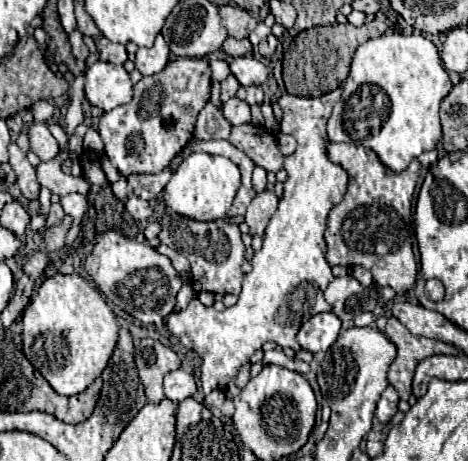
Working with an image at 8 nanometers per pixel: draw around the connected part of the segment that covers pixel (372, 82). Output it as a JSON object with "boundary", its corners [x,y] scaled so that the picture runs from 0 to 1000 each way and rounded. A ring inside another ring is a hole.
{"boundary":[[[821,74],[765,100],[726,221],[701,260],[705,308],[748,308],[795,321],[812,351],[859,373],[876,347],[927,325],[944,299],[936,234],[966,178],[940,134],[936,104],[906,78]]]}

